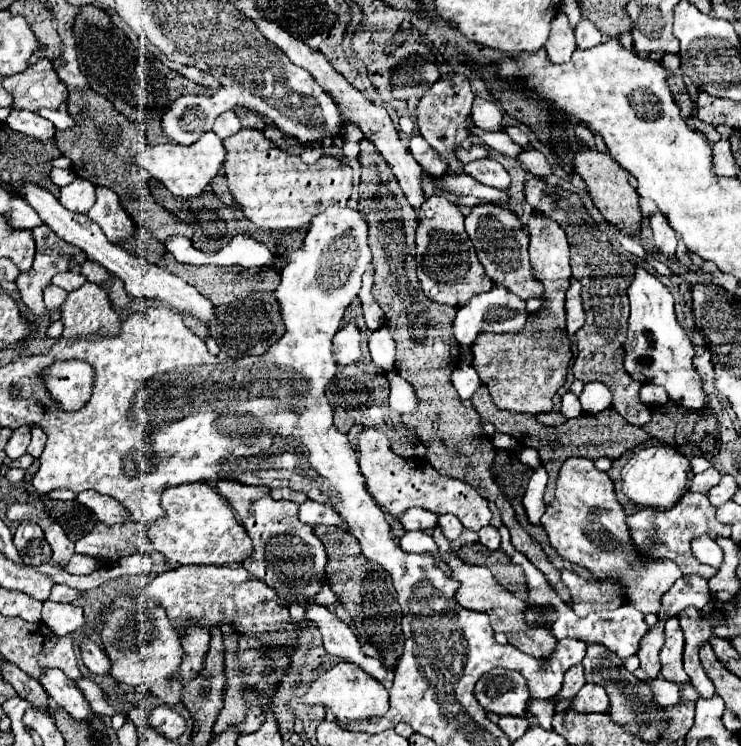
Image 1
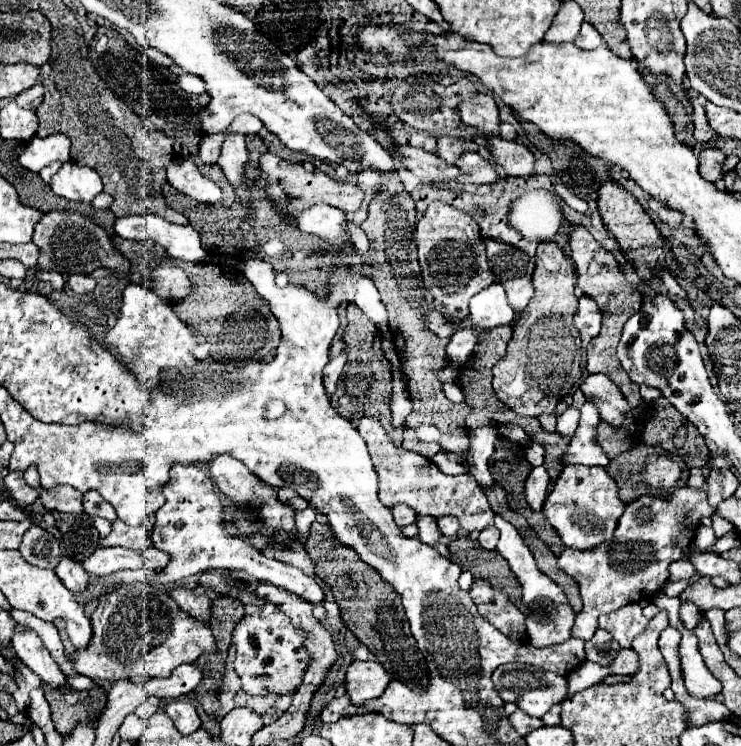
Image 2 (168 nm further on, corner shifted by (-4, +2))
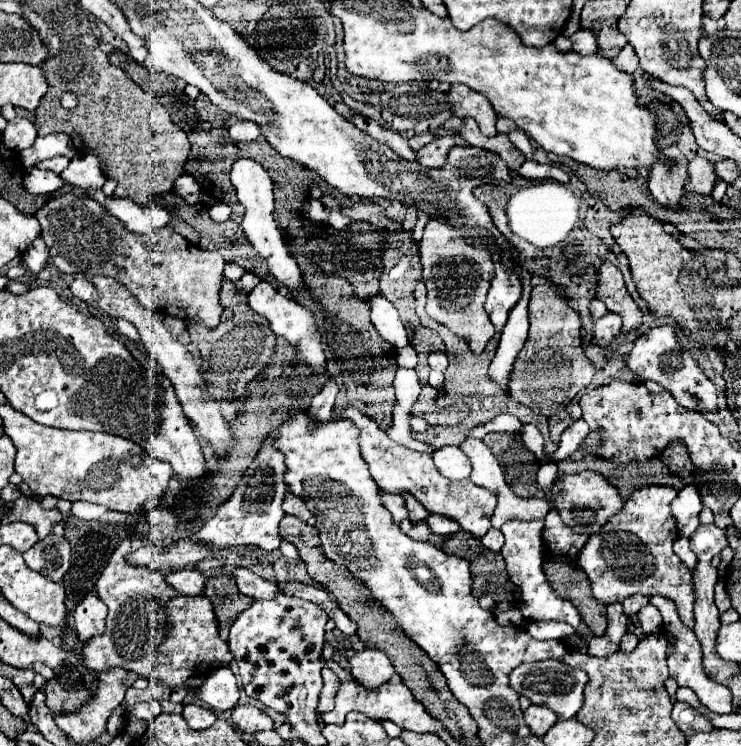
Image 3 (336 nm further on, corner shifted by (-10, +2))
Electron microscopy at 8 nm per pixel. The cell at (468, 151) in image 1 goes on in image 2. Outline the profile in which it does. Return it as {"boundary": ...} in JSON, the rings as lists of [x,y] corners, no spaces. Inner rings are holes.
{"boundary":[[[440,136],[436,154],[442,156],[446,162],[454,164],[454,160],[458,160],[458,156],[462,156],[462,152],[470,152],[470,150],[478,150],[478,144],[474,140],[462,140],[462,138],[454,138],[454,136]]]}

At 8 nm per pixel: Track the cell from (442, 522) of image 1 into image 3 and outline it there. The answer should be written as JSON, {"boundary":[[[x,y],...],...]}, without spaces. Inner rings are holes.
{"boundary":[[[436,514],[428,516],[428,526],[434,534],[440,534],[440,536],[448,536],[448,534],[454,534],[460,530],[456,520],[446,518],[446,516],[436,516]]]}

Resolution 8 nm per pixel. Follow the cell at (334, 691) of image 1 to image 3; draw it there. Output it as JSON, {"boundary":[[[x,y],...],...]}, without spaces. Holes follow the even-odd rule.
{"boundary":[[[364,648],[364,650],[356,652],[348,662],[350,662],[352,678],[358,684],[362,684],[364,688],[378,688],[378,686],[390,682],[394,676],[392,662],[380,650]]]}

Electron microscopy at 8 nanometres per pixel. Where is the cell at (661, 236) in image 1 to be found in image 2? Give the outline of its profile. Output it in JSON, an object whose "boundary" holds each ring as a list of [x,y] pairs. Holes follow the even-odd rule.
{"boundary":[[[654,198],[650,200],[650,210],[652,210],[654,214],[658,214],[658,218],[660,218],[666,226],[670,226],[670,228],[678,228],[680,222],[682,222],[682,214],[678,214],[676,210],[672,210],[672,208],[656,202]]]}

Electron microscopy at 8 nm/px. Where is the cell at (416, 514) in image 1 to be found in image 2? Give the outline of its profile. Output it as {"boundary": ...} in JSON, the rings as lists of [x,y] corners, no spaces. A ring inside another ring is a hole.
{"boundary":[[[396,504],[394,508],[392,508],[392,516],[394,516],[394,522],[400,526],[400,528],[404,528],[404,526],[410,526],[410,524],[416,524],[416,512],[410,508],[410,506],[406,506],[406,504]]]}

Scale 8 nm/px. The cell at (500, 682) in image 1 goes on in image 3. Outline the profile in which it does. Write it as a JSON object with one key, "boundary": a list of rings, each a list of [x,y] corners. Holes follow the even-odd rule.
{"boundary":[[[542,660],[536,664],[522,664],[516,668],[516,672],[510,674],[510,686],[518,694],[528,696],[538,706],[548,706],[564,720],[578,714],[580,706],[584,704],[586,684],[588,684],[588,674],[584,670],[570,668],[568,664],[564,664],[560,660]]]}

